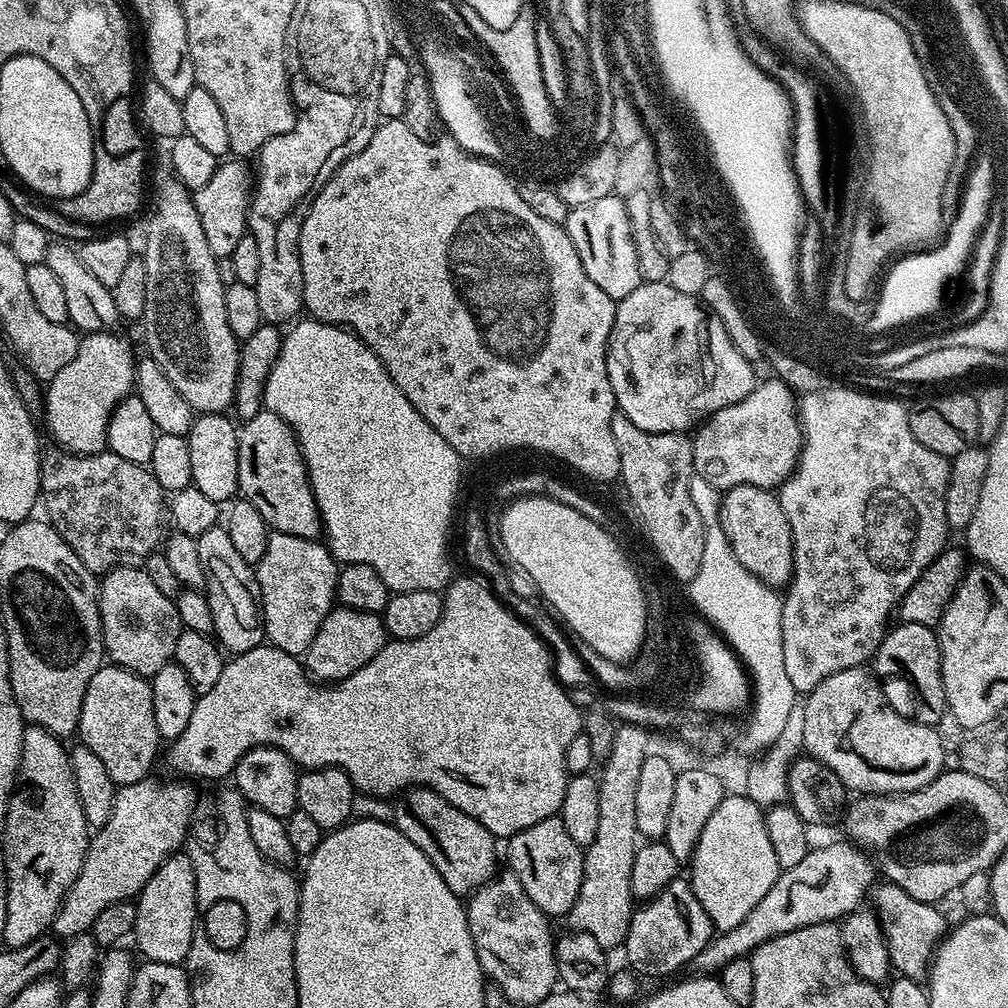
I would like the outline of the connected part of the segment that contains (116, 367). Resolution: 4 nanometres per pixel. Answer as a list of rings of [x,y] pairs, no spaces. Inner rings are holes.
[[[119,331],[89,332],[81,339],[78,354],[70,358],[70,363],[62,366],[54,378],[47,381],[46,391],[42,396],[42,413],[48,423],[48,432],[53,436],[59,447],[75,452],[78,456],[96,456],[108,447],[108,423],[112,411],[123,402],[126,397],[133,395],[136,383],[137,357],[132,357],[132,348],[124,336],[119,336]]]

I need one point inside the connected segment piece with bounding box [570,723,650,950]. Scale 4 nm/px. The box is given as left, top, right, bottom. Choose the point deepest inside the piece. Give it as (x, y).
(604, 907)

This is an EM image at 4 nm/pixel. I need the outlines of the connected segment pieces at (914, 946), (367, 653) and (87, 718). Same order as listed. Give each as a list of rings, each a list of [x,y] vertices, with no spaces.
[[[880,882],[874,888],[874,900],[879,919],[886,925],[886,939],[891,967],[901,977],[917,982],[925,979],[930,968],[930,961],[936,951],[936,945],[944,939],[944,916],[939,912],[936,904],[918,902],[906,894],[896,884]]]
[[[336,606],[326,614],[322,626],[318,626],[318,634],[314,634],[314,642],[310,642],[305,650],[302,663],[311,679],[339,682],[354,674],[354,670],[362,670],[362,666],[366,666],[366,662],[370,662],[389,639],[383,619],[377,613]]]
[[[111,662],[101,666],[90,686],[86,686],[86,698],[78,709],[80,716],[79,743],[85,744],[106,765],[110,778],[118,786],[149,779],[156,755],[161,755],[162,741],[158,726],[154,726],[154,702],[152,686],[145,677],[129,668],[121,668]]]

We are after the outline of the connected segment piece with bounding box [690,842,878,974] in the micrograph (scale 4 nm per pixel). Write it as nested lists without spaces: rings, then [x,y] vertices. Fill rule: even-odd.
[[[851,842],[844,844],[828,844],[825,848],[813,847],[798,862],[798,866],[790,866],[783,869],[780,876],[770,886],[770,890],[762,897],[762,902],[734,926],[734,930],[726,930],[719,934],[713,935],[711,942],[703,948],[690,965],[691,971],[696,974],[718,974],[726,965],[735,960],[742,960],[751,957],[758,946],[778,938],[782,934],[790,934],[790,930],[798,930],[802,926],[814,926],[815,924],[826,924],[829,922],[840,922],[845,917],[851,915],[861,907],[860,904],[864,899],[869,899],[874,885],[878,880],[878,869],[869,853],[862,848],[857,848]]]

